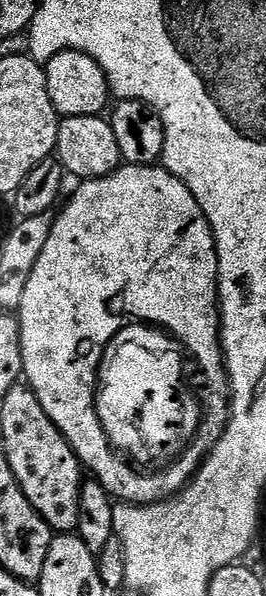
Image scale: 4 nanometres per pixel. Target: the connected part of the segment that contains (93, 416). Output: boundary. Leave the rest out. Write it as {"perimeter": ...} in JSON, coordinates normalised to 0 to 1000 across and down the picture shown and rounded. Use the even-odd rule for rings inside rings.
{"perimeter":[[[462,275],[432,289],[417,289],[383,299],[342,299],[301,307],[305,312],[259,332],[259,341],[244,347],[226,347],[229,361],[211,361],[199,381],[214,384],[214,419],[184,419],[184,433],[169,433],[169,453],[184,453],[184,487],[109,487],[109,493],[86,493],[79,517],[71,522],[71,539],[79,544],[79,596],[86,597],[86,634],[124,656],[147,664],[147,678],[162,678],[162,691],[192,698],[192,705],[222,718],[222,725],[267,745],[267,752],[289,762],[308,784],[335,789],[346,800],[429,837],[459,842],[504,846],[556,846],[598,842],[677,829],[714,805],[741,797],[741,787],[771,768],[801,755],[801,747],[827,738],[846,725],[846,715],[861,708],[861,691],[868,686],[868,656],[861,653],[861,626],[846,621],[846,594],[831,589],[831,523],[823,518],[823,502],[816,498],[816,418],[801,401],[801,386],[786,379],[778,362],[763,349],[718,329],[703,309],[688,309],[647,289],[624,285],[617,277],[579,275],[571,279],[492,279]],[[489,542],[556,544],[586,547],[632,557],[688,582],[692,592],[711,594],[741,606],[748,619],[771,626],[771,674],[763,668],[763,693],[756,696],[756,713],[741,716],[733,743],[741,755],[699,753],[677,765],[647,770],[594,795],[526,795],[515,789],[496,789],[474,770],[432,753],[414,742],[402,725],[365,696],[365,621],[380,616],[387,591],[402,577],[447,559],[459,550]]]}

